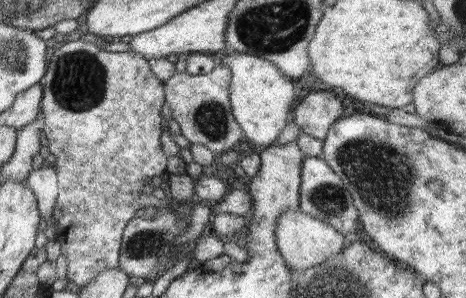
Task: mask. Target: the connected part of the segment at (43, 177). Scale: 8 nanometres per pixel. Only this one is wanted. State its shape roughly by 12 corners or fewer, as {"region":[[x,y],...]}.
{"region":[[51,164],[31,169],[24,181],[37,212],[52,218],[58,189]]}

